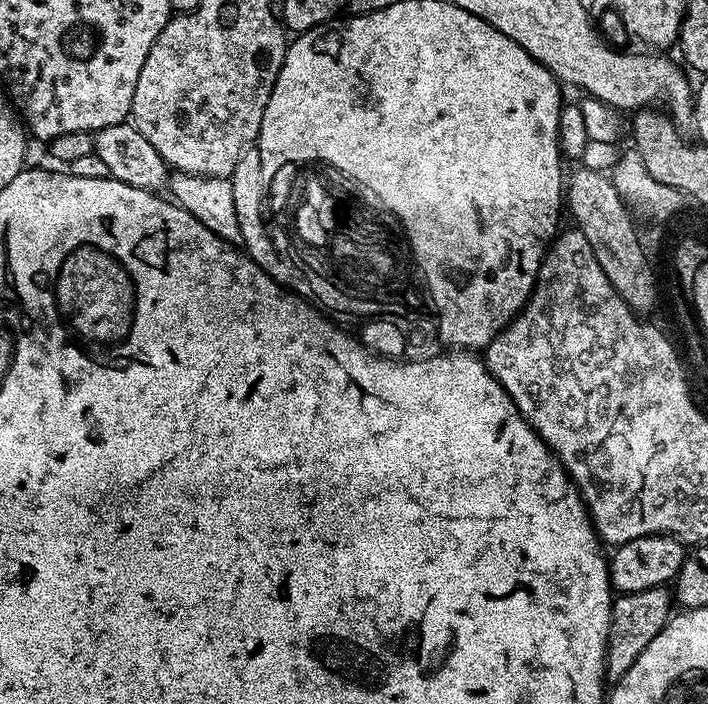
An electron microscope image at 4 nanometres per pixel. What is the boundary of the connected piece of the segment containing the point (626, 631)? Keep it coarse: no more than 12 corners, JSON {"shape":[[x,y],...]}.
{"shape":[[667,587],[617,595],[604,670],[624,677],[674,612]]}

